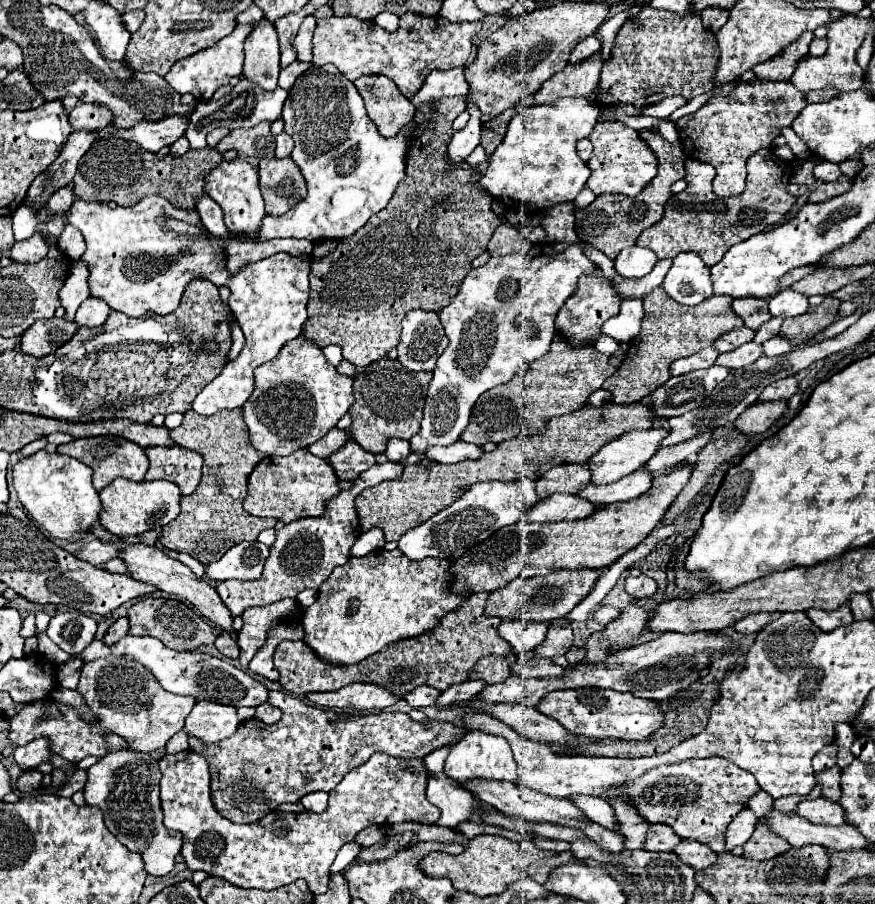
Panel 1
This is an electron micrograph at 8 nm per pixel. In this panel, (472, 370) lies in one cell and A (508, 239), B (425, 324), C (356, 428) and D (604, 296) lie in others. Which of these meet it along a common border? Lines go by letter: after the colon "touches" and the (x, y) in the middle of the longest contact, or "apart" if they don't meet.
A: touches (511, 253)
B: touches (446, 337)
C: touches (424, 406)
D: touches (569, 297)

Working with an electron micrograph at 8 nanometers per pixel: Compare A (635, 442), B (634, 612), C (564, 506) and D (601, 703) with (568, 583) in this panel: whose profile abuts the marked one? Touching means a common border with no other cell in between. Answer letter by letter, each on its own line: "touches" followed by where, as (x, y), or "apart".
A: apart
B: apart
C: apart
D: apart

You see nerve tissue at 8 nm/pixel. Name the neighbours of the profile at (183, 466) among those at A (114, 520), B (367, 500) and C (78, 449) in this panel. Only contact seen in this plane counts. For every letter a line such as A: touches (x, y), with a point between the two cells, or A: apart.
A: touches (167, 481)
B: apart
C: touches (148, 464)

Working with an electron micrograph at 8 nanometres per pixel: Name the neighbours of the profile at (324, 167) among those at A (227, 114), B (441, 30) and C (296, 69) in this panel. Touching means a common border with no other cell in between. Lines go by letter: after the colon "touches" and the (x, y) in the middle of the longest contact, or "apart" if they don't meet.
A: touches (283, 103)
B: touches (337, 68)
C: touches (298, 78)

